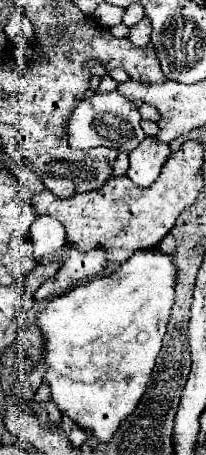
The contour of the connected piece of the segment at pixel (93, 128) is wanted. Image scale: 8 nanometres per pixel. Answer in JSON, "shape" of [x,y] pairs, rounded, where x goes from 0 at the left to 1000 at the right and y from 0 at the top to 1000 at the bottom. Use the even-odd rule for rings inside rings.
{"shape":[[[573,198],[485,207],[456,202],[447,211],[408,215],[398,229],[350,246],[330,268],[330,316],[359,330],[427,330],[456,321],[524,321],[573,334],[641,334],[709,299],[680,281],[680,246],[670,233],[612,220]]]}

